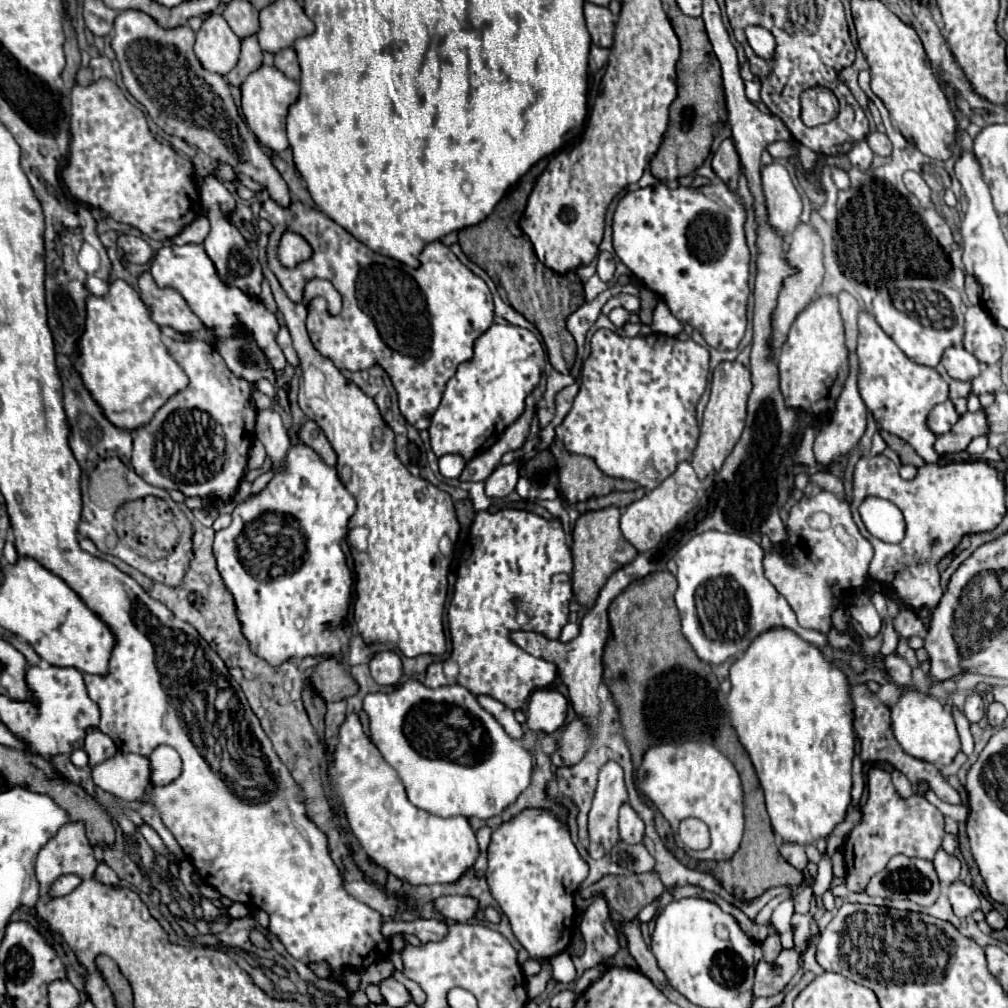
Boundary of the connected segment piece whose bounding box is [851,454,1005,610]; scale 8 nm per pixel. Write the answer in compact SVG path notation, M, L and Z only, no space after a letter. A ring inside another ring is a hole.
M883 454L873 458L861 458L853 476L853 520L859 532L873 544L873 560L869 576L889 584L897 598L915 610L921 606L935 606L943 594L939 586L939 570L935 564L949 554L963 534L987 532L995 528L1005 514L1005 482L987 462L963 462L963 464L925 464L913 480L903 480L899 468ZM877 496L891 500L905 516L907 534L899 544L887 544L871 536L861 522L859 506L865 498Z

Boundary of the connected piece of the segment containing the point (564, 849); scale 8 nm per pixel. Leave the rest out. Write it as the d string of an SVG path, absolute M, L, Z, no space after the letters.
M523 810L517 818L501 824L493 832L489 844L487 882L493 898L499 902L503 914L509 918L513 934L533 960L553 958L567 948L573 928L573 892L585 880L587 872L587 862L579 856L575 844L571 842L567 826L557 822L557 818L549 812Z

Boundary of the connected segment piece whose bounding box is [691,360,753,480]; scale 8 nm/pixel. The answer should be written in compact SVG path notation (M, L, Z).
M737 360L733 362L721 362L715 372L713 372L713 382L711 382L711 396L707 402L707 408L703 412L703 424L699 432L699 442L691 458L691 466L695 468L697 476L703 480L707 474L717 472L733 446L737 444L743 426L745 426L745 406L747 406L747 396L751 392L751 372Z

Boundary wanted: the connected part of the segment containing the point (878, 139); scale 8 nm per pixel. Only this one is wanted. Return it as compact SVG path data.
M871 132L869 136L867 136L867 144L871 146L871 150L875 152L875 154L879 154L879 156L889 156L891 154L891 142L889 142L889 138L883 134L883 132Z

